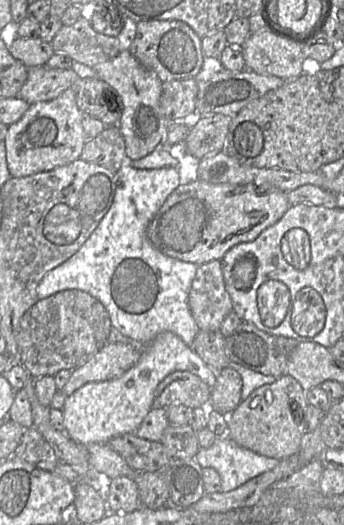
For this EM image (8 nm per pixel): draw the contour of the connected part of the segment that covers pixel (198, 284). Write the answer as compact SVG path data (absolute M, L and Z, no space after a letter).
M221 260L198 265L188 297L192 316L200 330L217 331L224 318L233 311L232 300L226 290Z

